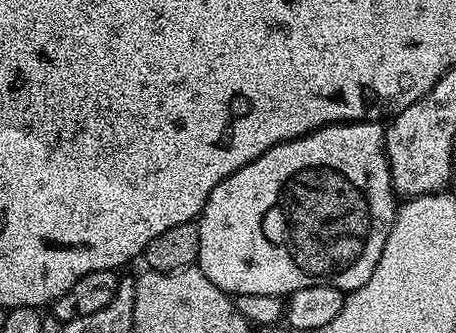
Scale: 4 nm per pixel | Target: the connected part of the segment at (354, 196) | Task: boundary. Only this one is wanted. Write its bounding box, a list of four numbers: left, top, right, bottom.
[195,121,399,296]

